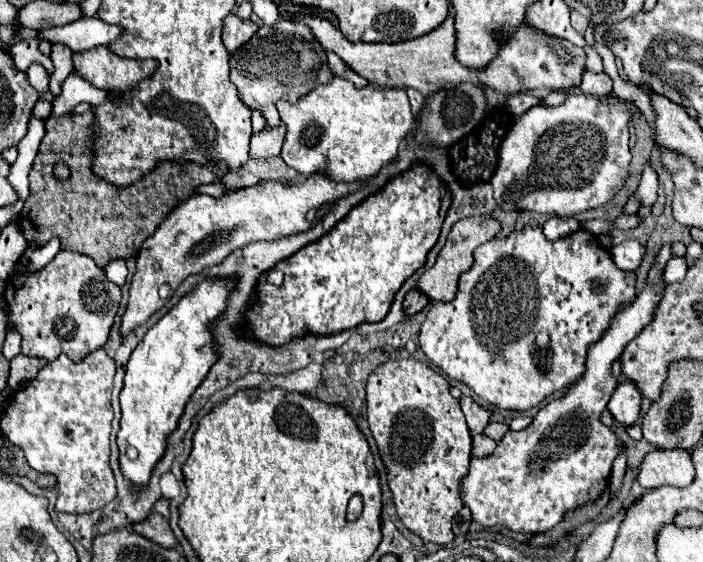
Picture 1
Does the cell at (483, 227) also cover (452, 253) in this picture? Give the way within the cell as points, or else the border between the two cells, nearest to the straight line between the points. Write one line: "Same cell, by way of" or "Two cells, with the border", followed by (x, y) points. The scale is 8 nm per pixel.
Same cell, by way of (462, 246)

